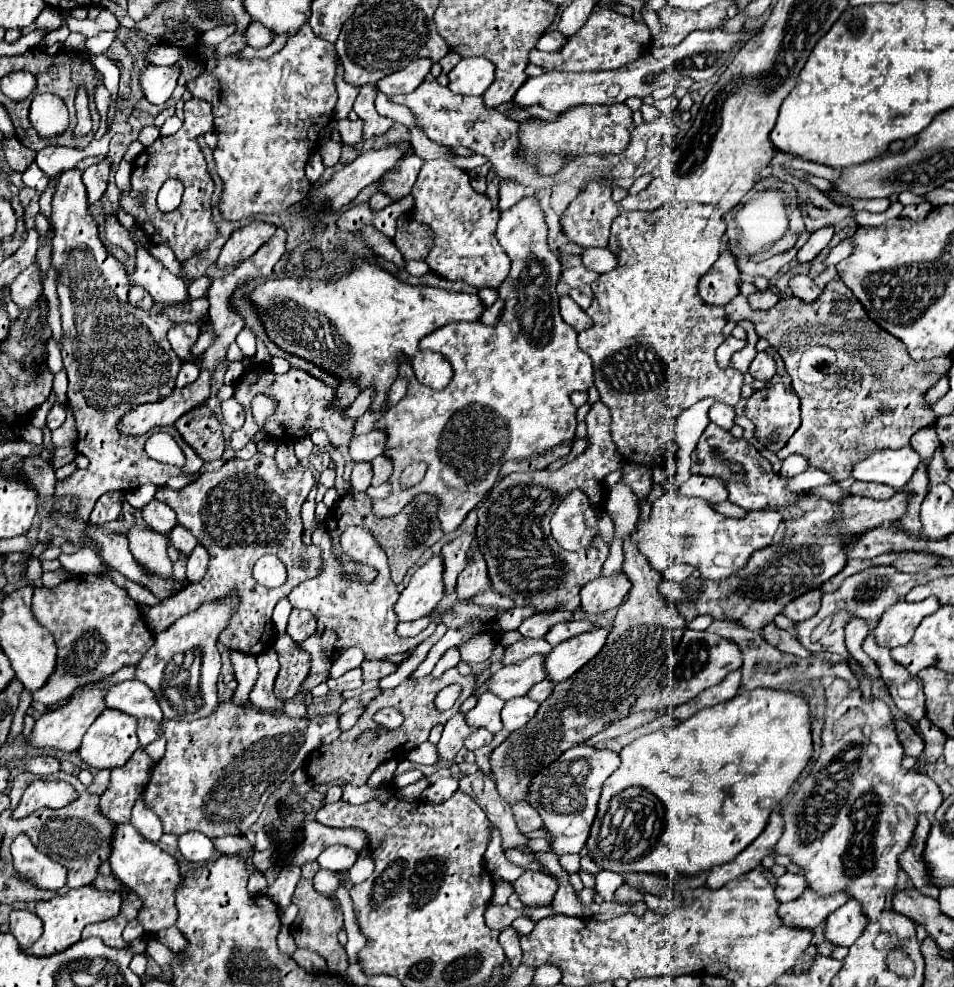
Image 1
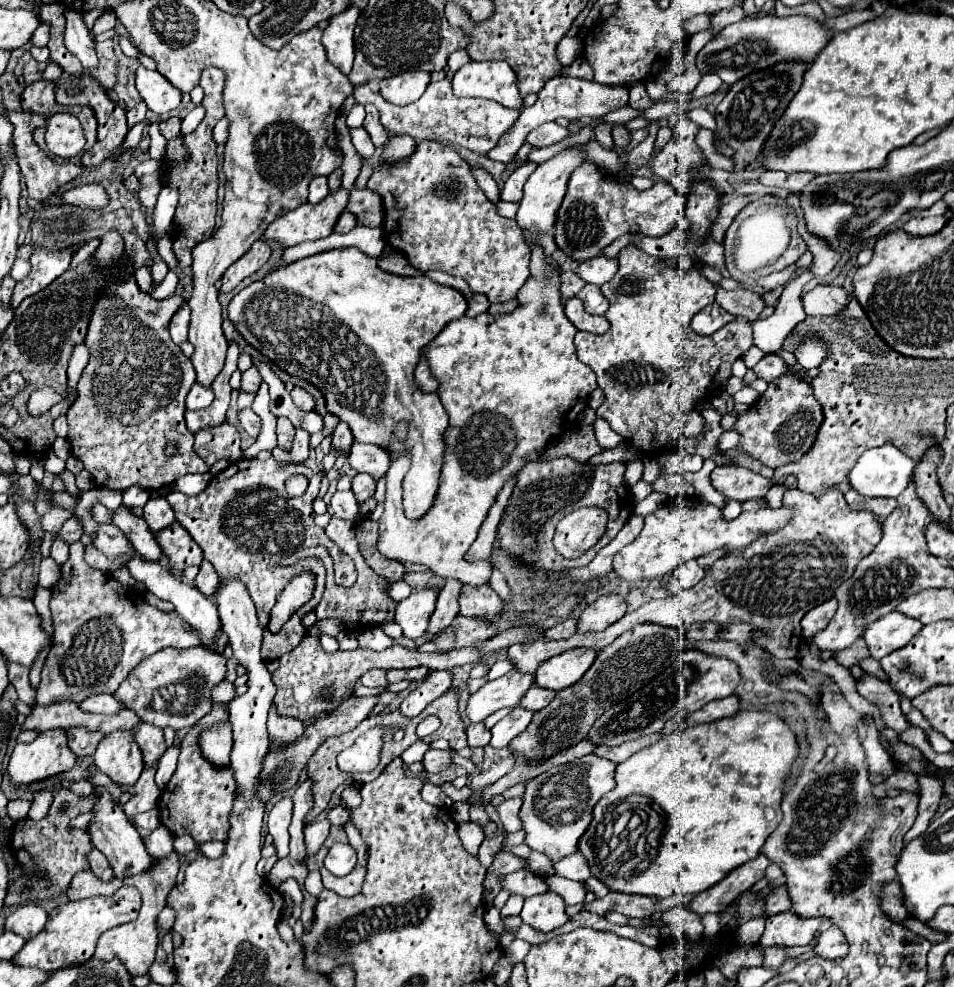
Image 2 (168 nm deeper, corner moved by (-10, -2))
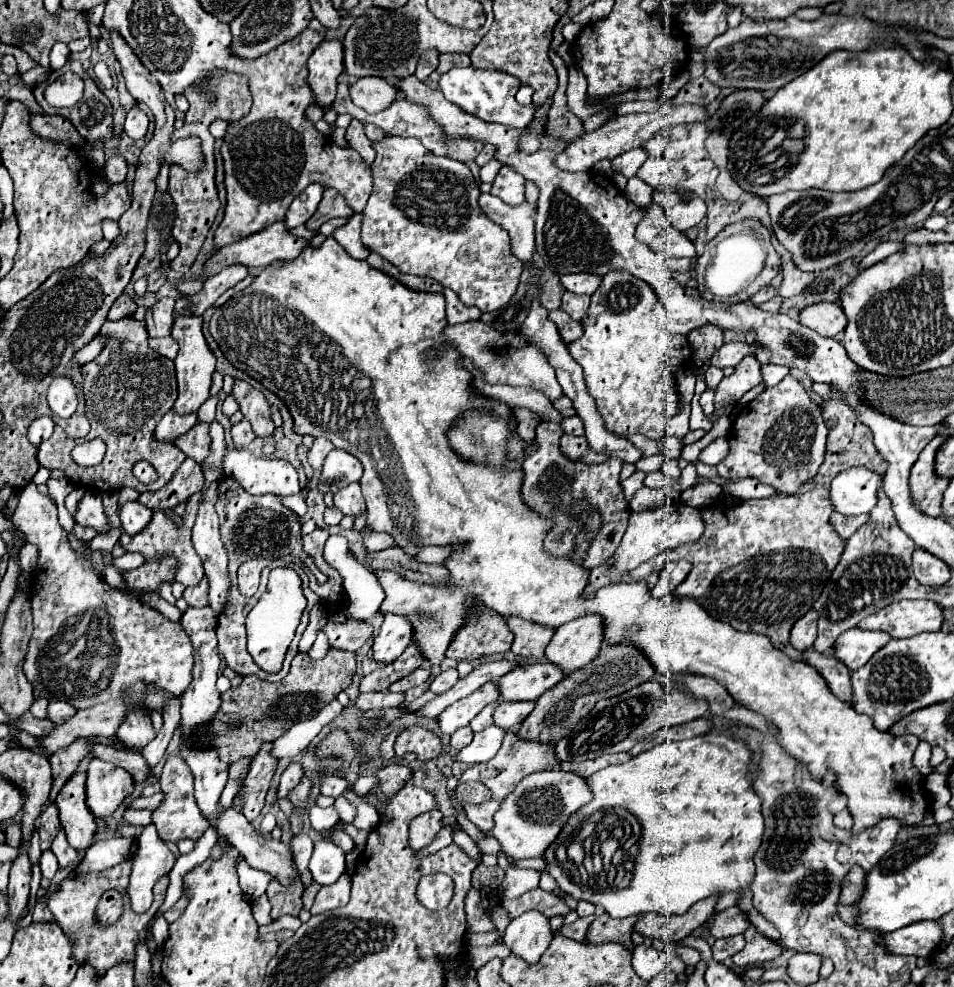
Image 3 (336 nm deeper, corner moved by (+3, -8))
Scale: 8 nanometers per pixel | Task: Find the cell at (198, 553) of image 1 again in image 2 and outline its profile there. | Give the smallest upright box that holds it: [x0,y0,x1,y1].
[196,561,218,595]

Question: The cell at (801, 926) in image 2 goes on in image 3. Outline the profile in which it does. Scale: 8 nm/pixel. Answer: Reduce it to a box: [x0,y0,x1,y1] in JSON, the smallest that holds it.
[731,927,785,967]

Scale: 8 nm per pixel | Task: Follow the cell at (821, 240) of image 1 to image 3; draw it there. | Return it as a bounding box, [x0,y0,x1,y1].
[711,343,757,369]

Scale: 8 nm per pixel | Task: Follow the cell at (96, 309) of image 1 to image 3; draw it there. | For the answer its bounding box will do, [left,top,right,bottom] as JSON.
[37,317,185,493]

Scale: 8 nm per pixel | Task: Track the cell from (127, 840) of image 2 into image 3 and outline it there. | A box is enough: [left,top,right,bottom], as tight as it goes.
[55,773,97,849]

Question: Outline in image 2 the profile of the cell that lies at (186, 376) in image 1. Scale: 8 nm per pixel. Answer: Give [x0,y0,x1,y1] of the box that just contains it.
[186,383,214,409]

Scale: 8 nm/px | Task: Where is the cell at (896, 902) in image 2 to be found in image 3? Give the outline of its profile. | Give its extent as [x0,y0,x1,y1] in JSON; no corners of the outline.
[839,865,865,905]

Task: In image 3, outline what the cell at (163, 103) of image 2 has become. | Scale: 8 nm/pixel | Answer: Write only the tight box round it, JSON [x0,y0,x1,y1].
[125,107,149,141]

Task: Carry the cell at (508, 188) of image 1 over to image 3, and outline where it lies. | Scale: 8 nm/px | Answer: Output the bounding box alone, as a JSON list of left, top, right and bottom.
[491,169,525,205]

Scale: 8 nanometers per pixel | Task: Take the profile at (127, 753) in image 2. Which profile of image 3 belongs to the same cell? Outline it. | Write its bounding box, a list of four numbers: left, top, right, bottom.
[85,759,133,819]

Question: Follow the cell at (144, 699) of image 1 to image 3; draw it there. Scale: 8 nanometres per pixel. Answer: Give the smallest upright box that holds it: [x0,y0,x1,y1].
[47,701,75,723]

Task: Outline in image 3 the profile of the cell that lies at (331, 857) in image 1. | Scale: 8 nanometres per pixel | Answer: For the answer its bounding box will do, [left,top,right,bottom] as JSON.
[309,839,345,885]

